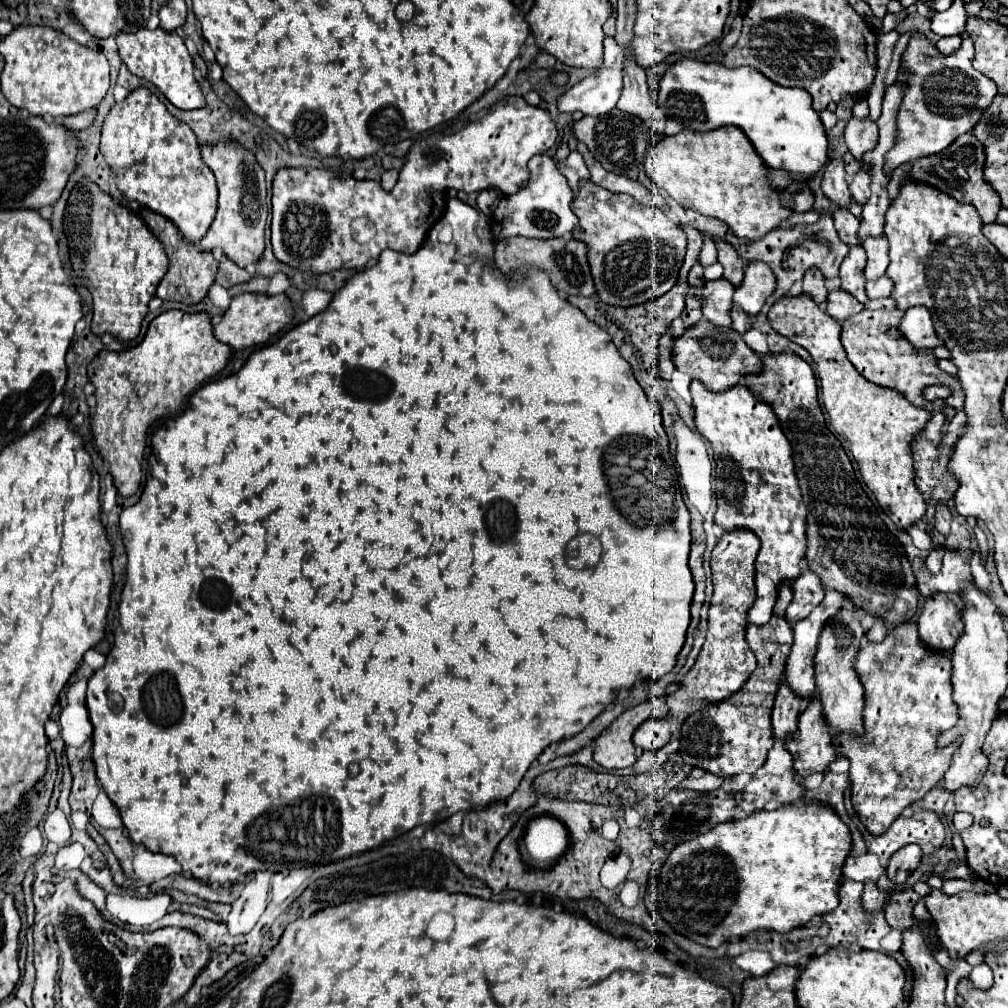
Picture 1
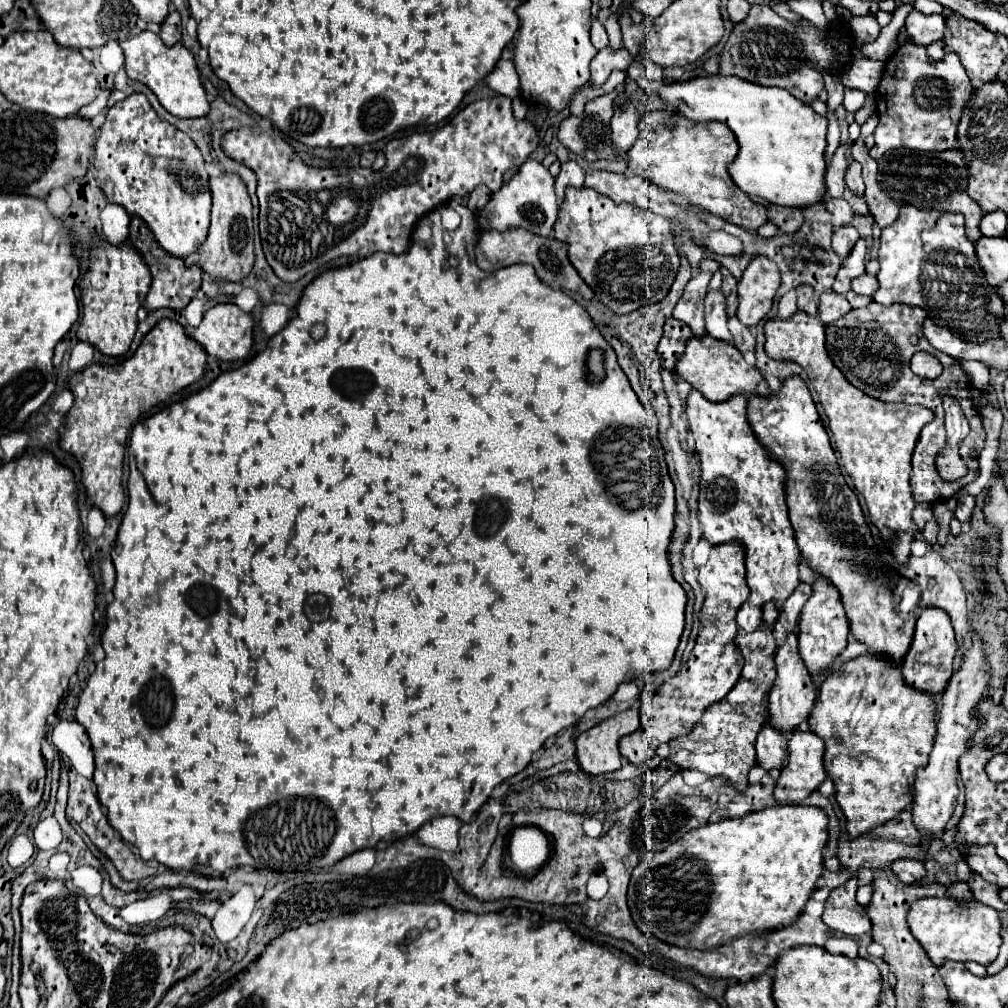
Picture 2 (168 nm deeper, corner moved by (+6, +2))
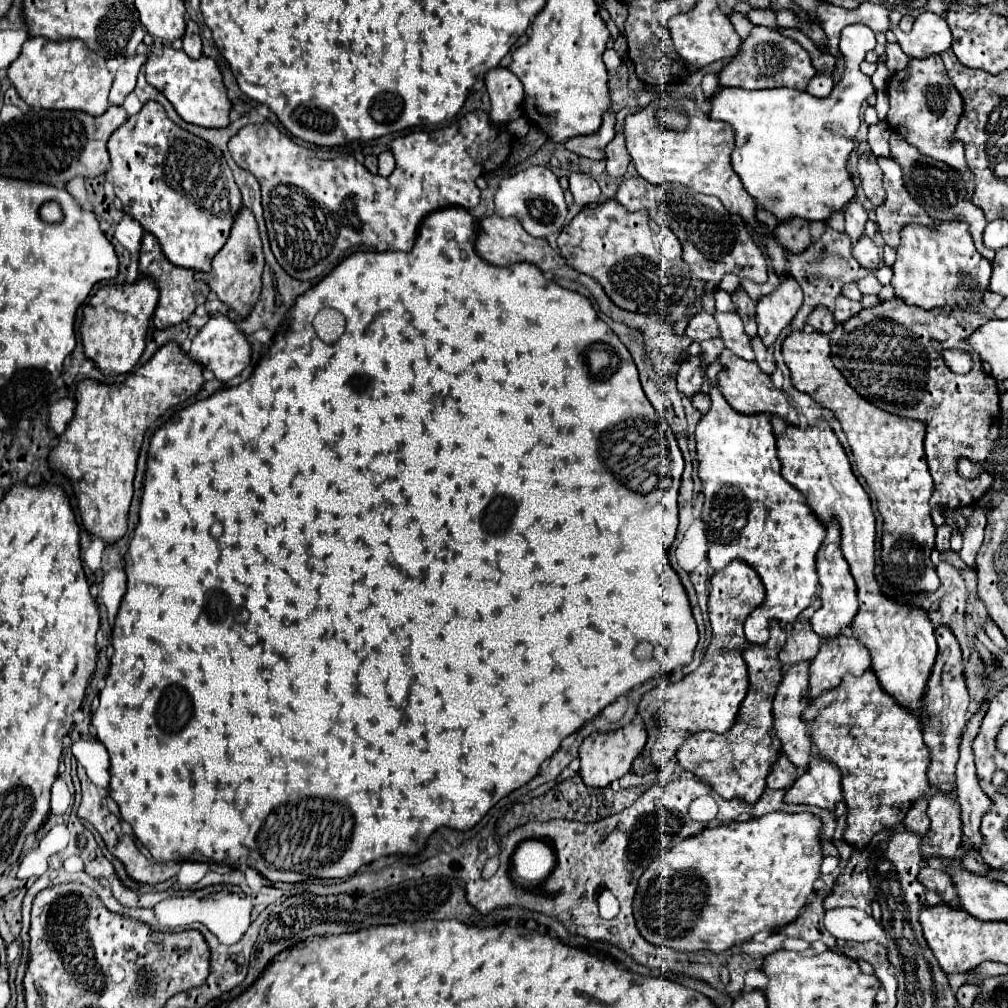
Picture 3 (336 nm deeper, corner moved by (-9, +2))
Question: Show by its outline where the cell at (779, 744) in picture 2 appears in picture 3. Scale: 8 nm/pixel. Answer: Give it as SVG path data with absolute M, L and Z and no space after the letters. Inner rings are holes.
M781 755L779 763L775 763L771 775L767 777L767 787L769 789L789 789L791 783L797 779L797 769L789 763L785 755Z

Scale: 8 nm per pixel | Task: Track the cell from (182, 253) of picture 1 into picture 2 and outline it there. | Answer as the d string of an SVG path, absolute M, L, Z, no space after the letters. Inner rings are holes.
M132 217L132 223L130 223L130 243L142 253L146 265L150 267L150 273L152 273L152 285L150 285L150 291L146 295L146 301L144 301L144 307L148 311L154 311L154 309L160 309L160 307L170 307L170 309L184 309L192 297L196 297L198 289L200 289L200 283L202 283L202 269L200 265L190 265L186 267L184 259L178 259L170 253L166 253L158 241L154 239L152 231L148 229L148 225L140 219L140 217Z

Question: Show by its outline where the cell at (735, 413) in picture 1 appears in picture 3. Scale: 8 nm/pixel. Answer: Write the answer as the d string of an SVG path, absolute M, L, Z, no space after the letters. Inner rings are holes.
M718 360L707 369L711 381L711 409L701 417L695 429L699 479L703 493L703 523L709 541L707 561L715 571L727 567L733 559L739 559L753 567L765 585L765 601L747 617L745 639L751 645L767 643L769 621L793 625L801 611L805 611L817 593L815 555L823 543L825 527L807 505L807 499L781 477L781 463L775 449L775 435L767 415L739 415L729 407L719 389L715 389L718 373L722 369Z

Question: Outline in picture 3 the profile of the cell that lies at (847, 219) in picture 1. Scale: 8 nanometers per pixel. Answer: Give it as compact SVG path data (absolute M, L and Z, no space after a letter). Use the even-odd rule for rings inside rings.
M863 235L857 241L857 245L853 247L853 253L855 253L855 259L861 263L861 267L865 267L865 269L877 269L881 263L879 247L867 235Z

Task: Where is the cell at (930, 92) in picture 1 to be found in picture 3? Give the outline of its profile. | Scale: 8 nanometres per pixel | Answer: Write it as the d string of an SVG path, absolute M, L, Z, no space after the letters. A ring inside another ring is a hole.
M933 55L931 59L911 59L907 69L895 73L889 79L887 93L889 93L889 113L887 113L889 127L897 135L901 135L909 145L917 147L921 155L941 161L953 171L957 171L965 183L967 199L971 199L975 191L975 177L967 167L963 147L959 147L959 143L949 143L949 137L955 131L955 123L963 113L963 99L959 99L959 93L955 91L955 87L951 87L951 79L945 73L941 57Z

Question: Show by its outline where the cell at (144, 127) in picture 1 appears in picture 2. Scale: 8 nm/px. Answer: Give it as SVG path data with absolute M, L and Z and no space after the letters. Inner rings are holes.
M134 93L108 109L106 121L100 129L100 137L96 141L94 167L96 167L98 179L100 179L100 189L106 193L108 201L120 203L126 207L126 211L130 215L142 217L146 221L146 225L150 227L150 231L154 233L156 241L168 253L172 253L176 257L186 257L204 243L204 239L208 235L208 225L210 225L212 199L210 199L208 173L204 167L202 153L186 133L182 133L180 129L176 129L168 121L162 121L156 115L156 111L152 109L152 105L148 103L144 93ZM182 173L194 173L192 177L196 177L200 191L188 193L180 183Z

